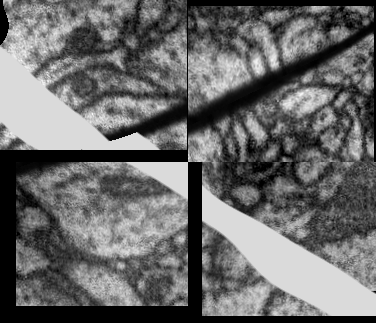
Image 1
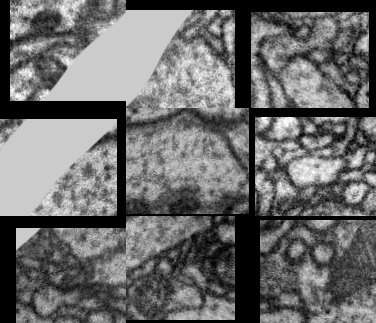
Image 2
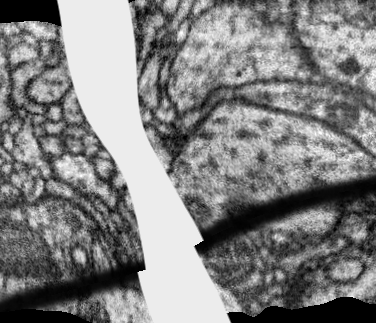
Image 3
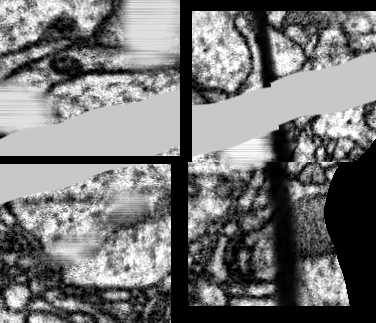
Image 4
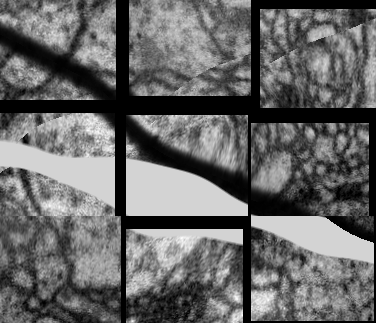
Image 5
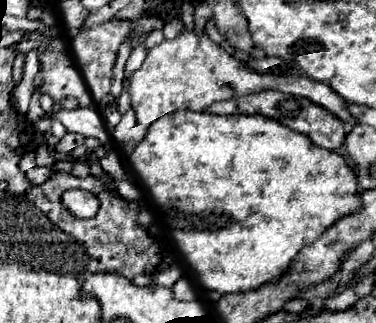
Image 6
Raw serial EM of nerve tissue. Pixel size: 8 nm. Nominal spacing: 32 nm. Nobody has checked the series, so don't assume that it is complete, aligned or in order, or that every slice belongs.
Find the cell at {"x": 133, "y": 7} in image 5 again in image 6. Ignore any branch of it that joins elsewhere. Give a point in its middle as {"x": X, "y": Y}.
{"x": 177, "y": 72}

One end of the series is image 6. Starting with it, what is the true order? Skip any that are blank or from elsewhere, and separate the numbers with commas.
6, 1, 2, 4, 3, 5

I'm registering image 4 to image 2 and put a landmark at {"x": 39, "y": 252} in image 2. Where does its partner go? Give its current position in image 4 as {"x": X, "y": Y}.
{"x": 7, "y": 246}

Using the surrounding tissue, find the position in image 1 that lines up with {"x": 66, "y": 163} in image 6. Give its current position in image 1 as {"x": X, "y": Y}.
{"x": 301, "y": 130}

